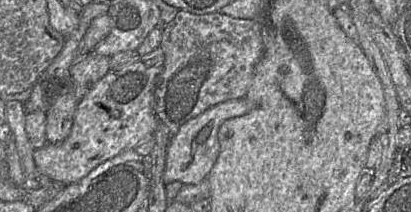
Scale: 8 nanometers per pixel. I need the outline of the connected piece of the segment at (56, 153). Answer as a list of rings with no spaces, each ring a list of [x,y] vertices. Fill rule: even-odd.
[[[159,46],[150,53],[136,56],[120,69],[110,69],[79,101],[68,137],[60,143],[46,142],[41,148],[34,150],[33,159],[37,169],[62,186],[76,183],[99,164],[123,151],[134,149],[146,137],[154,134],[158,120],[153,111],[153,91],[156,77],[163,69],[163,62],[164,54]]]

